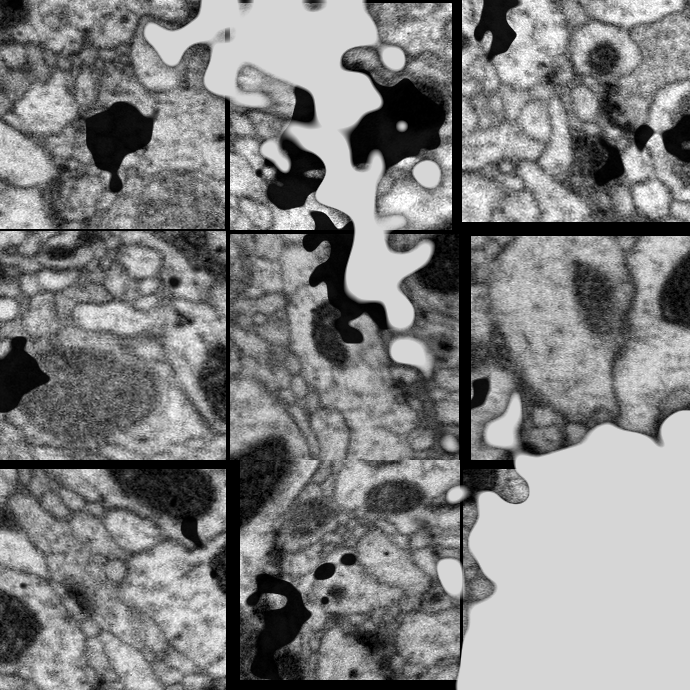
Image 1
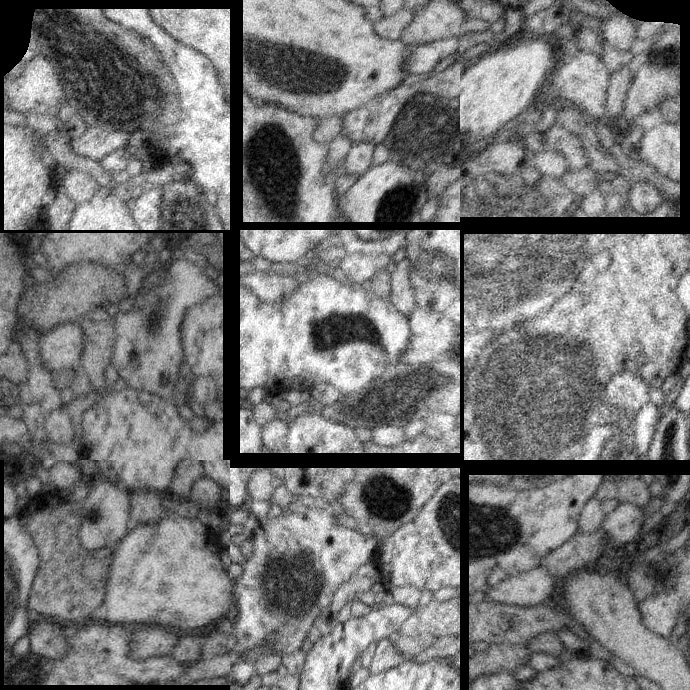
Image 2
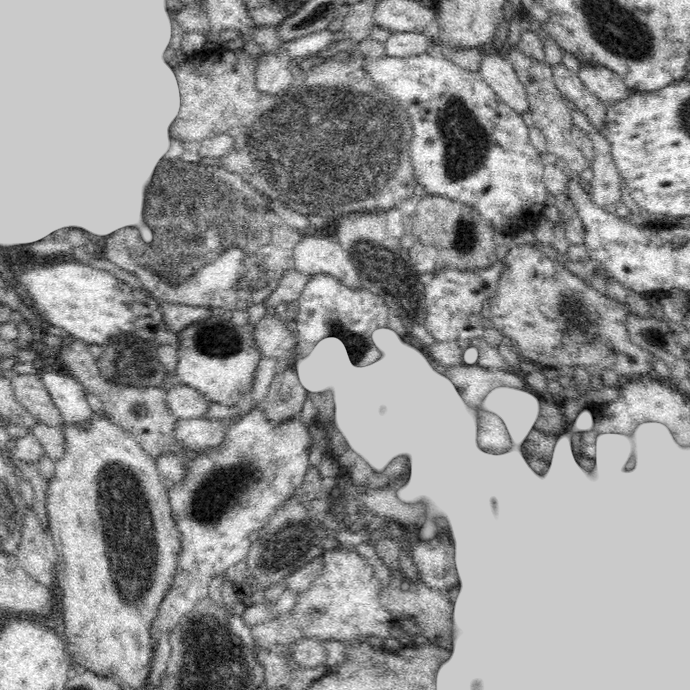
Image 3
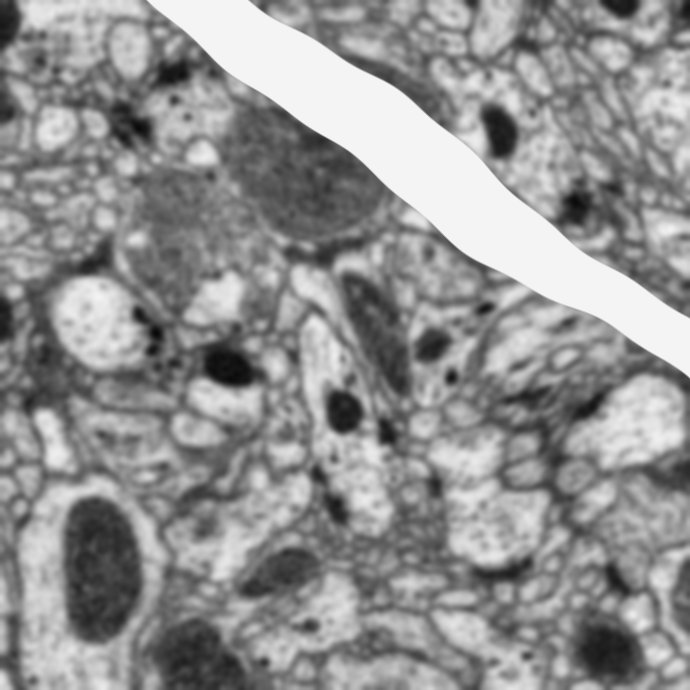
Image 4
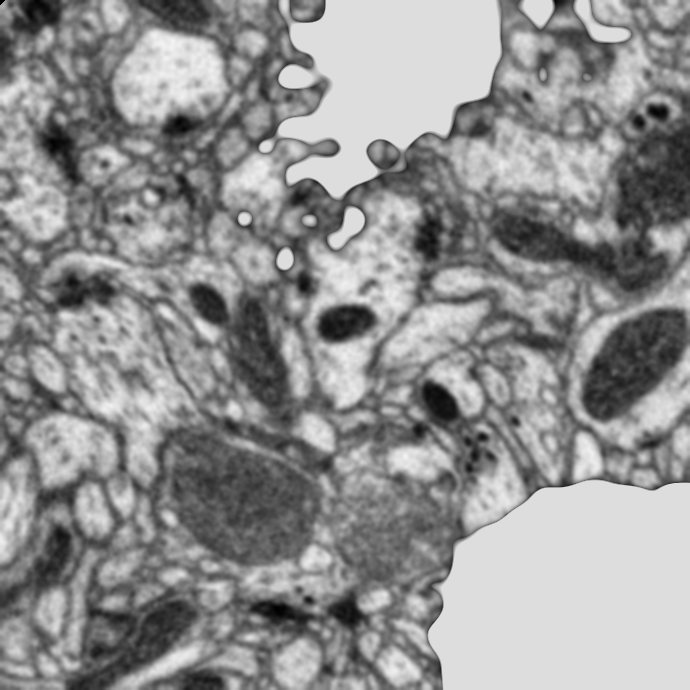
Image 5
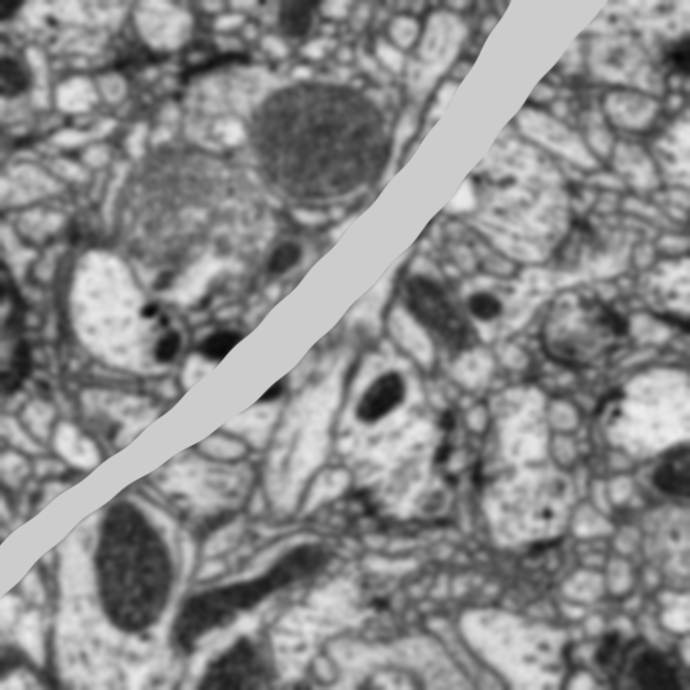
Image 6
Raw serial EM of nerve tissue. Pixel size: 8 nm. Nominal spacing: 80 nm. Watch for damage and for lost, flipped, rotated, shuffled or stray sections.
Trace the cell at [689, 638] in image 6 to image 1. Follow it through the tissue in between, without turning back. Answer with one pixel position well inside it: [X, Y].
[652, 200]

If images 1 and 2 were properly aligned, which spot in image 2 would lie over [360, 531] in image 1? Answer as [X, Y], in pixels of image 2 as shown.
[132, 269]

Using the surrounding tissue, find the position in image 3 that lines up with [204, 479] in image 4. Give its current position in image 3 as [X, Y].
[206, 451]

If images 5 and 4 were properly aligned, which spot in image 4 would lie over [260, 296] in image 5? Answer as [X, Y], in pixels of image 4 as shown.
[405, 402]

